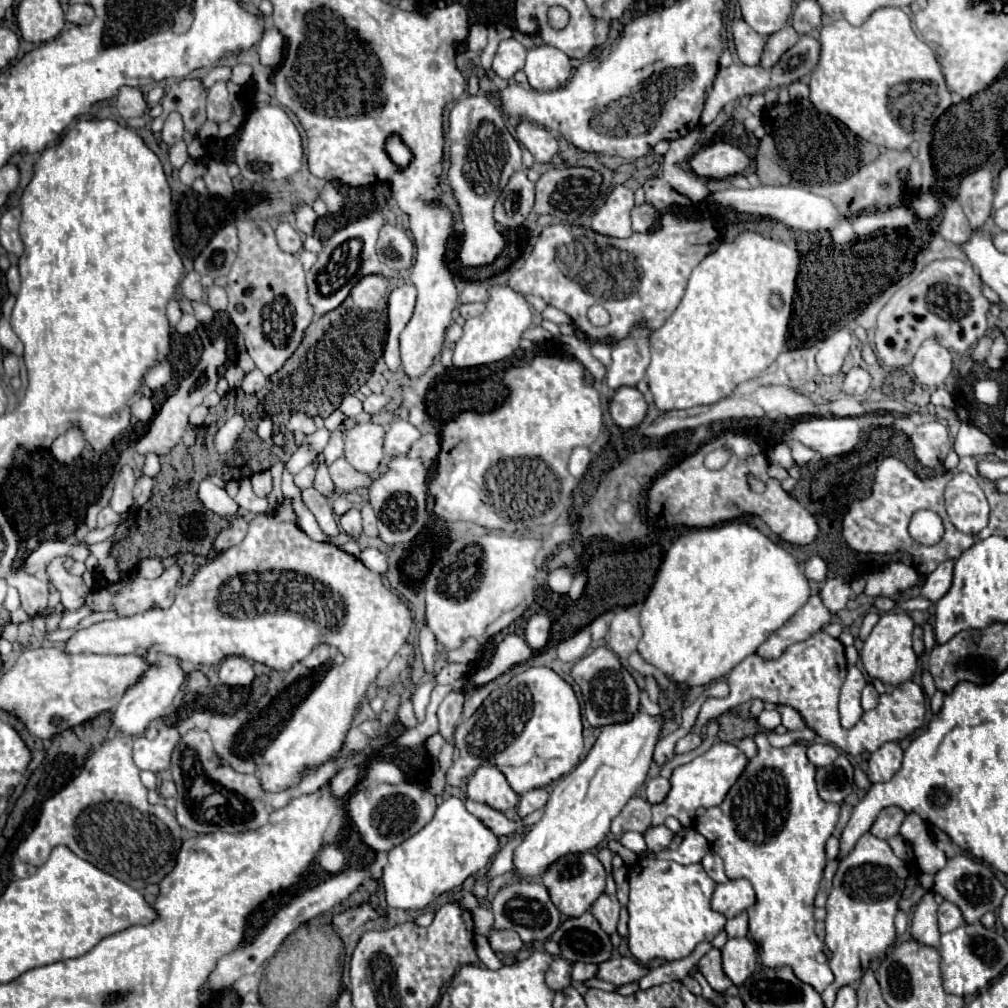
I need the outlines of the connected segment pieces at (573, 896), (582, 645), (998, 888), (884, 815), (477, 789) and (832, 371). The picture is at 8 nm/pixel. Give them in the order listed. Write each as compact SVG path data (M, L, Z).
M582 853L582 855L566 855L558 859L558 863L550 865L548 871L542 875L542 881L546 889L550 891L550 899L554 899L554 905L568 917L578 917L590 909L590 905L604 893L606 887L606 873L602 863L596 859L594 853Z
M582 629L582 631L578 631L576 635L572 635L570 639L558 643L558 645L556 645L556 651L558 651L558 657L560 657L562 661L572 661L572 663L574 663L574 661L578 661L582 655L586 655L586 651L590 649L590 643L592 643L592 639L590 639L588 629Z
M956 855L956 857L948 859L946 867L936 873L936 883L934 883L932 891L940 893L946 901L958 905L964 913L966 923L974 923L984 913L996 911L1002 903L1002 897L1006 895L1006 887L996 879L994 871L986 863L966 857L966 855Z
M886 807L876 817L870 833L876 835L878 839L890 839L890 837L894 837L898 833L904 817L906 817L906 813L900 807Z
M480 765L468 779L466 793L470 799L490 803L504 813L514 809L518 801L518 795L512 791L504 773L496 765Z
M840 329L838 333L834 333L832 337L828 337L824 341L824 345L820 347L818 355L816 355L816 363L818 369L824 375L836 375L844 363L844 357L848 355L850 349L850 333L846 329Z

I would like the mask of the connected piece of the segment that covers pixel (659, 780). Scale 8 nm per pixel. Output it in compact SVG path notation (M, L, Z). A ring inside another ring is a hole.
M658 775L646 783L644 795L646 795L648 803L660 803L666 797L666 791L670 791L670 781Z

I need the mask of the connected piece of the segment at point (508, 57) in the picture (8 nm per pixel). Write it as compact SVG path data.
M504 39L500 41L500 47L496 51L492 69L500 79L512 79L516 71L524 67L526 61L526 49L516 39Z

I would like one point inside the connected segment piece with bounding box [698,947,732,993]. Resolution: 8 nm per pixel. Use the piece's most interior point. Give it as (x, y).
(710, 965)

